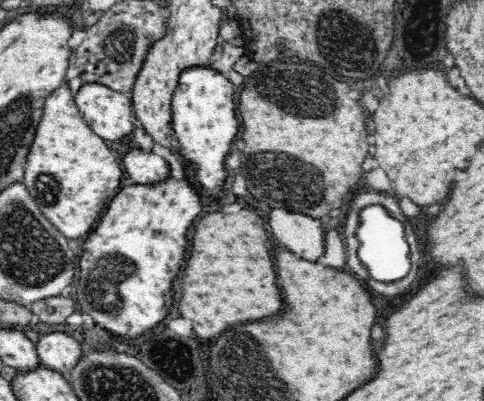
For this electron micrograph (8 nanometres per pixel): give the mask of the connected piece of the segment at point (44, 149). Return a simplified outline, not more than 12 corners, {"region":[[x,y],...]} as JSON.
{"region":[[67,86],[46,98],[24,181],[62,235],[120,192],[119,157]]}

